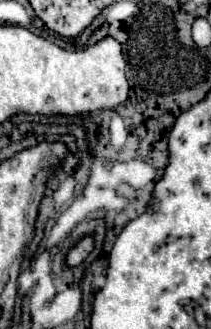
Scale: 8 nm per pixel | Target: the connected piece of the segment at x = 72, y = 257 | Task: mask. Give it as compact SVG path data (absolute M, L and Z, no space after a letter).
M83 237L83 239L69 251L69 255L67 255L67 265L71 265L71 267L79 265L79 263L91 253L91 249L93 249L93 237Z

